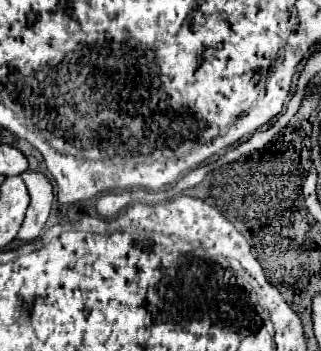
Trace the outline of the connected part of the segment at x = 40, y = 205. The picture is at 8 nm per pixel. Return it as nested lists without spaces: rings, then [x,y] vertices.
[[[28,170],[26,174],[22,174],[22,180],[28,186],[30,206],[26,210],[26,218],[22,222],[22,228],[18,230],[16,240],[30,242],[30,240],[36,240],[40,236],[40,232],[42,232],[42,228],[50,216],[50,206],[52,206],[54,194],[52,194],[50,180],[40,172]]]

